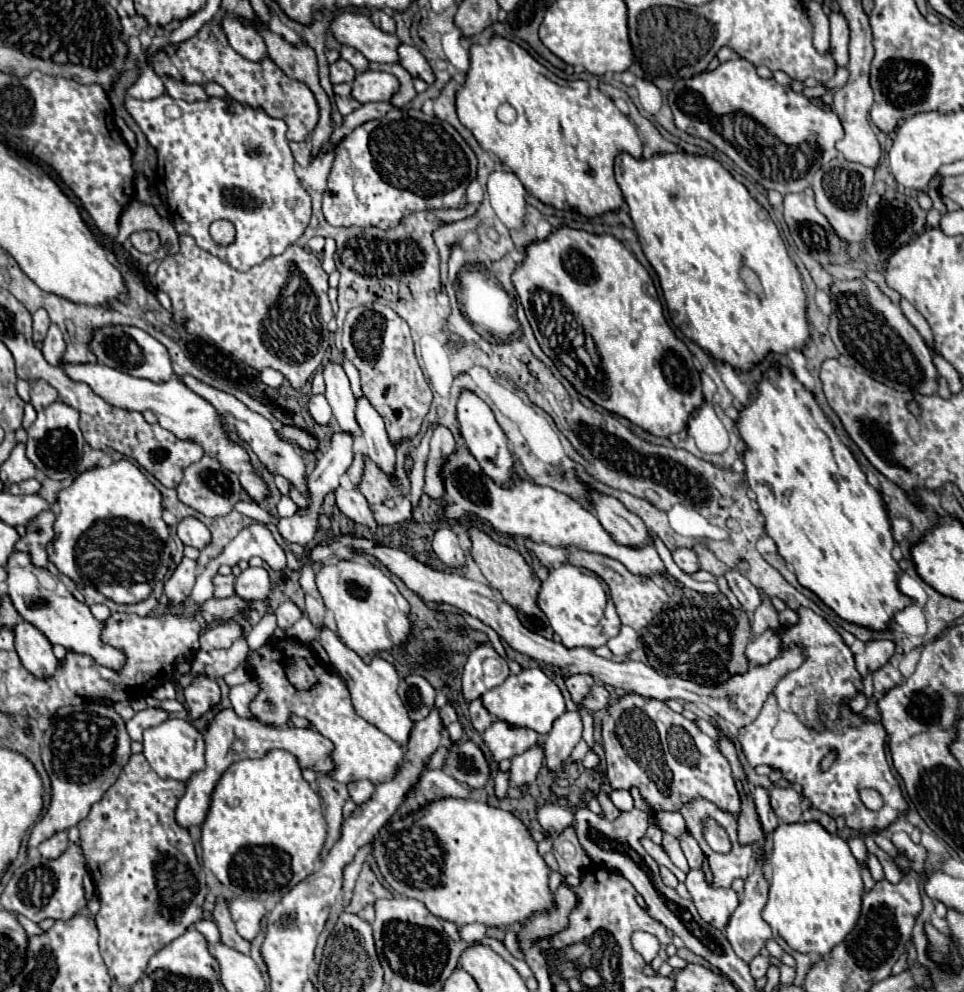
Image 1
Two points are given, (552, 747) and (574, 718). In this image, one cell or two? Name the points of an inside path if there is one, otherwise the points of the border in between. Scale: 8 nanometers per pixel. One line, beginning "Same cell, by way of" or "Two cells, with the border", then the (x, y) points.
Same cell, by way of (551, 746)

